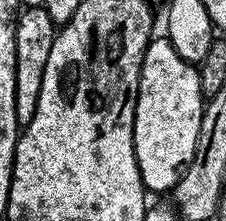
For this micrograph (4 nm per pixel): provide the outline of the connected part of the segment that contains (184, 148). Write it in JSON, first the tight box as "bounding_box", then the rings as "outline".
{"bounding_box":[134,39,206,193],"outline":[[[168,39],[149,40],[142,62],[134,118],[134,150],[142,182],[149,193],[171,193],[182,178],[186,166],[194,158],[194,146],[198,142],[198,126],[202,126],[205,103],[206,97],[200,89],[199,71],[180,57]]]}

